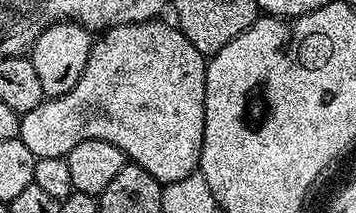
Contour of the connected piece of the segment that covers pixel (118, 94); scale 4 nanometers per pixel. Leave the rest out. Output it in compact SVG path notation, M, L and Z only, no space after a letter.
M163 19L113 27L94 38L85 71L81 71L81 79L77 79L73 91L63 97L46 98L33 111L20 116L18 139L37 159L66 157L77 143L101 139L113 143L128 162L145 167L163 185L177 183L177 179L185 179L199 168L205 135L207 63L208 58L185 39L179 28L166 25Z

